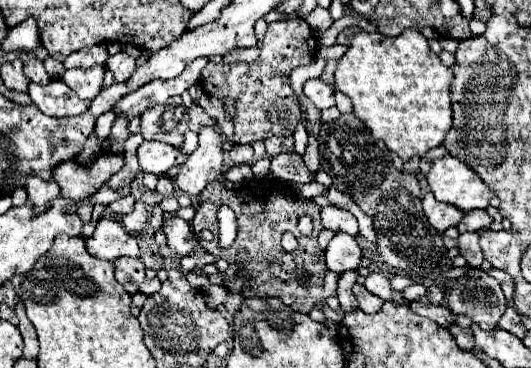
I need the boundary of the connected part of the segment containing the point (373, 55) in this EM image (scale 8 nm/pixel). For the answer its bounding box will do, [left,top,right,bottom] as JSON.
[336,29,452,163]

